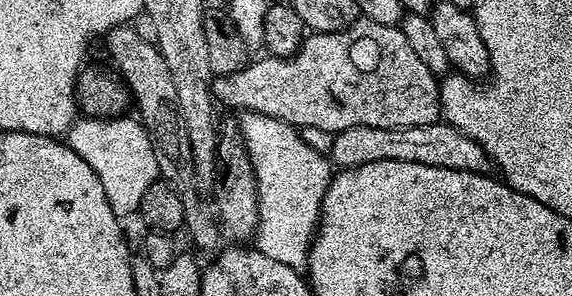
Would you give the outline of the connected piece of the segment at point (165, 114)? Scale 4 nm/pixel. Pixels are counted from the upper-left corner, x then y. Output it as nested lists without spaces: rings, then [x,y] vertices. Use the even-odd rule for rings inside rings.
[[[114,26],[106,34],[108,40],[108,52],[112,55],[115,71],[122,77],[129,93],[134,97],[134,104],[141,108],[139,119],[142,121],[143,128],[149,132],[152,128],[185,128],[181,121],[181,115],[178,114],[178,100],[174,90],[174,80],[170,78],[170,72],[166,68],[165,59],[159,52],[155,43],[147,36],[139,36],[132,29],[132,26]]]

